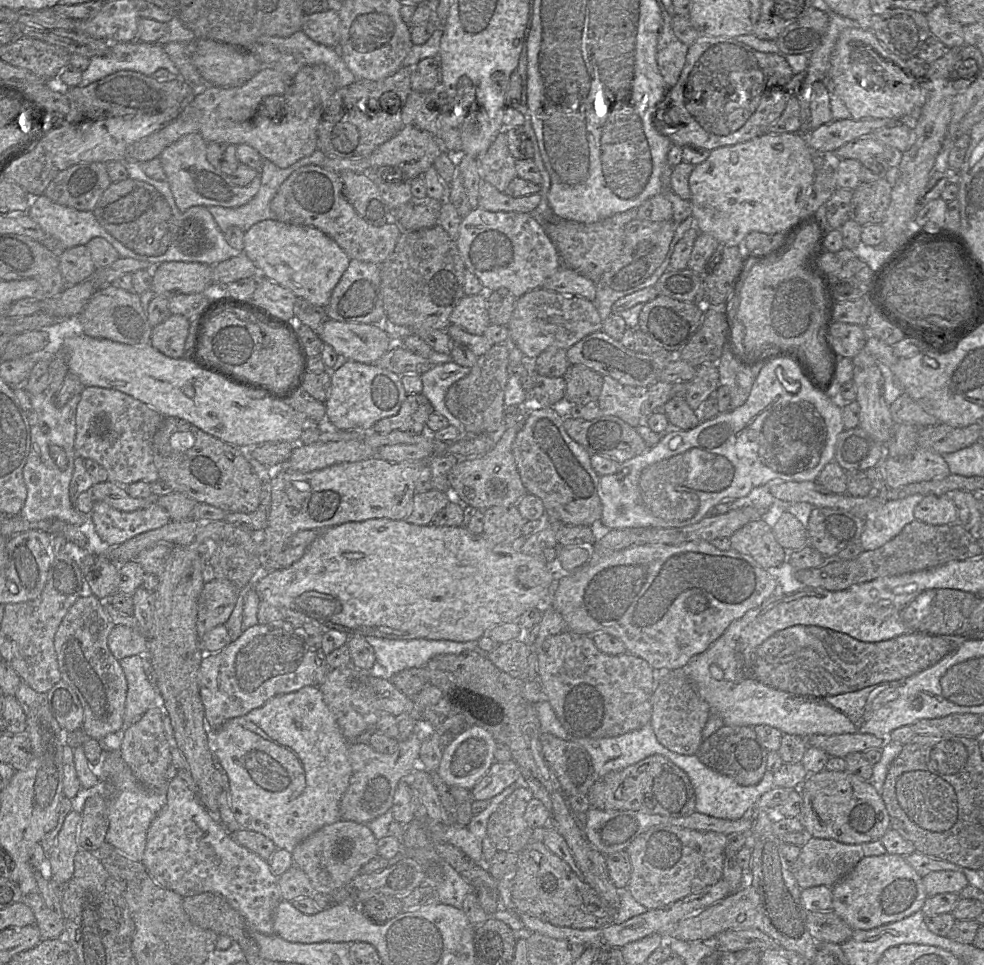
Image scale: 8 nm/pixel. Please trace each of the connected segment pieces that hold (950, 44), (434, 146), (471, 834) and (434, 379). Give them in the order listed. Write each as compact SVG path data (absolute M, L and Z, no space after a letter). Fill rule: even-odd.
M938 3L926 14L926 18L931 35L937 37L948 49L965 45L964 26L949 16L945 4Z
M405 125L390 140L380 145L370 156L371 168L383 166L396 168L403 176L398 183L423 176L435 159L445 151L432 134L413 125Z
M513 783L500 794L494 796L486 809L472 817L468 825L456 828L448 843L463 851L474 863L483 863L482 845L487 837L487 824L491 814L522 783Z
M450 360L443 364L433 365L421 375L423 385L421 394L430 401L434 413L444 416L451 426L460 431L460 435L464 434L462 423L447 409L445 397L449 387L469 372L470 368L462 367Z

